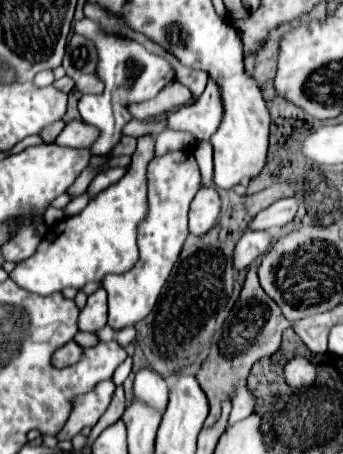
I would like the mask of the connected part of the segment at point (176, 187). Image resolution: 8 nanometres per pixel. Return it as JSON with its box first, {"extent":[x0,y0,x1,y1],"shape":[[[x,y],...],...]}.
{"extent":[103,150,201,330],"shape":[[[175,150],[163,156],[155,156],[147,166],[147,198],[149,210],[147,216],[139,222],[137,232],[137,248],[139,260],[125,274],[107,274],[103,278],[103,288],[109,294],[109,326],[119,330],[125,326],[133,326],[143,320],[155,306],[159,292],[177,262],[183,242],[189,236],[187,230],[187,210],[189,202],[201,188],[201,172],[193,152]]]}

